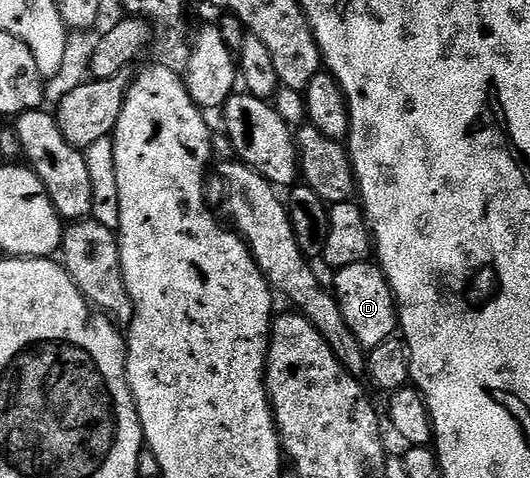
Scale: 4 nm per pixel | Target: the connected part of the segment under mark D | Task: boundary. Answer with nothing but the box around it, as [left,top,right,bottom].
[333,260,399,350]

